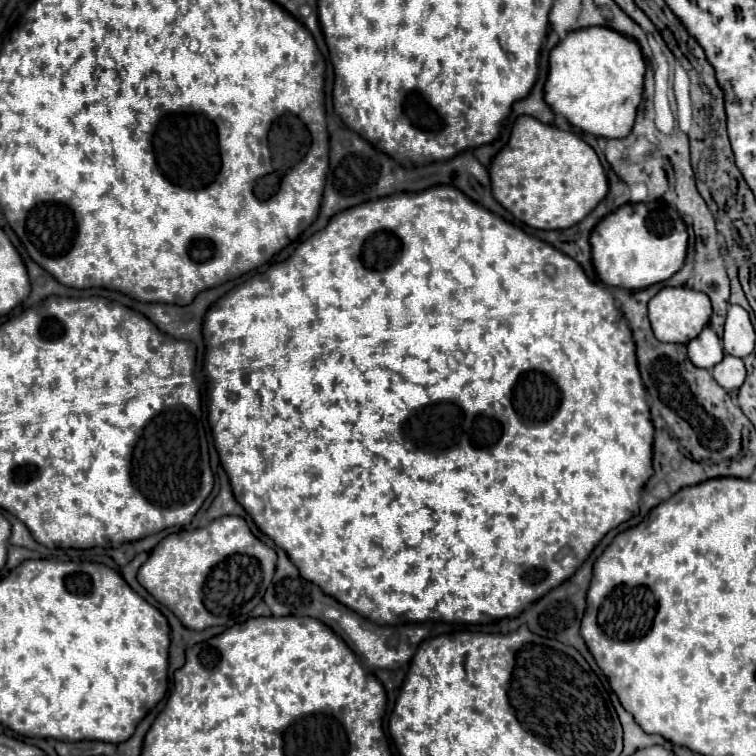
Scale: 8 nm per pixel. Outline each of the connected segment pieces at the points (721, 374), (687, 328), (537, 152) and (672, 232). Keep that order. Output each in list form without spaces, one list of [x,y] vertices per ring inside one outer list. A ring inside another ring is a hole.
[[[725,355],[721,363],[717,363],[713,367],[713,373],[715,381],[723,387],[723,389],[737,389],[743,385],[745,381],[745,367],[743,367],[743,361],[739,357],[733,357],[733,355]]]
[[[663,287],[649,301],[649,321],[653,333],[663,343],[687,343],[709,323],[711,317],[711,301],[705,293],[689,289],[689,287]]]
[[[519,115],[511,137],[489,165],[493,197],[515,219],[535,229],[567,229],[577,225],[607,195],[607,177],[595,151],[577,135]]]
[[[627,203],[605,215],[589,237],[593,265],[605,285],[625,289],[645,289],[669,279],[683,267],[687,253],[687,229],[679,215],[669,215],[669,207],[653,203]]]

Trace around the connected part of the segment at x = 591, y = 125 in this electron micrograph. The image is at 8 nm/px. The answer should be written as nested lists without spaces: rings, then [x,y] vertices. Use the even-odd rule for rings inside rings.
[[[605,25],[569,33],[549,53],[545,103],[555,115],[567,117],[573,127],[605,139],[623,139],[631,133],[637,107],[643,99],[645,59],[631,37]]]

